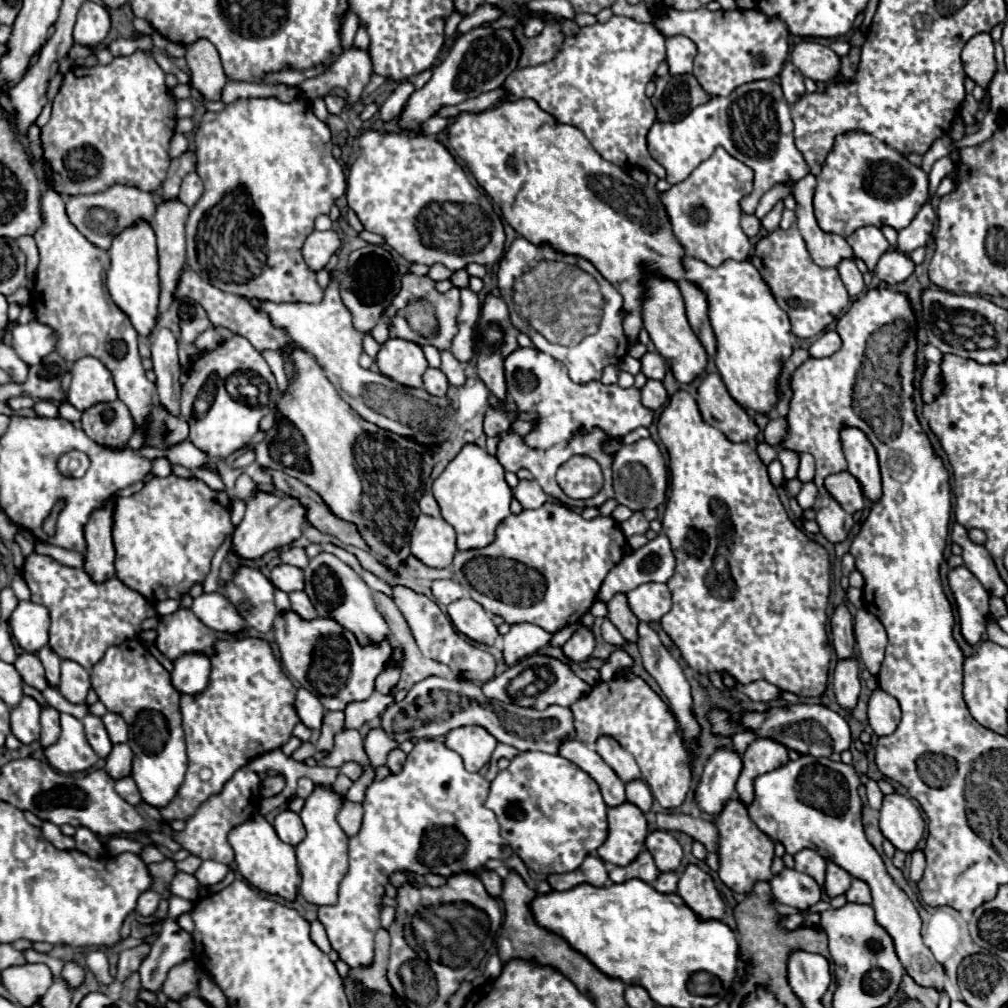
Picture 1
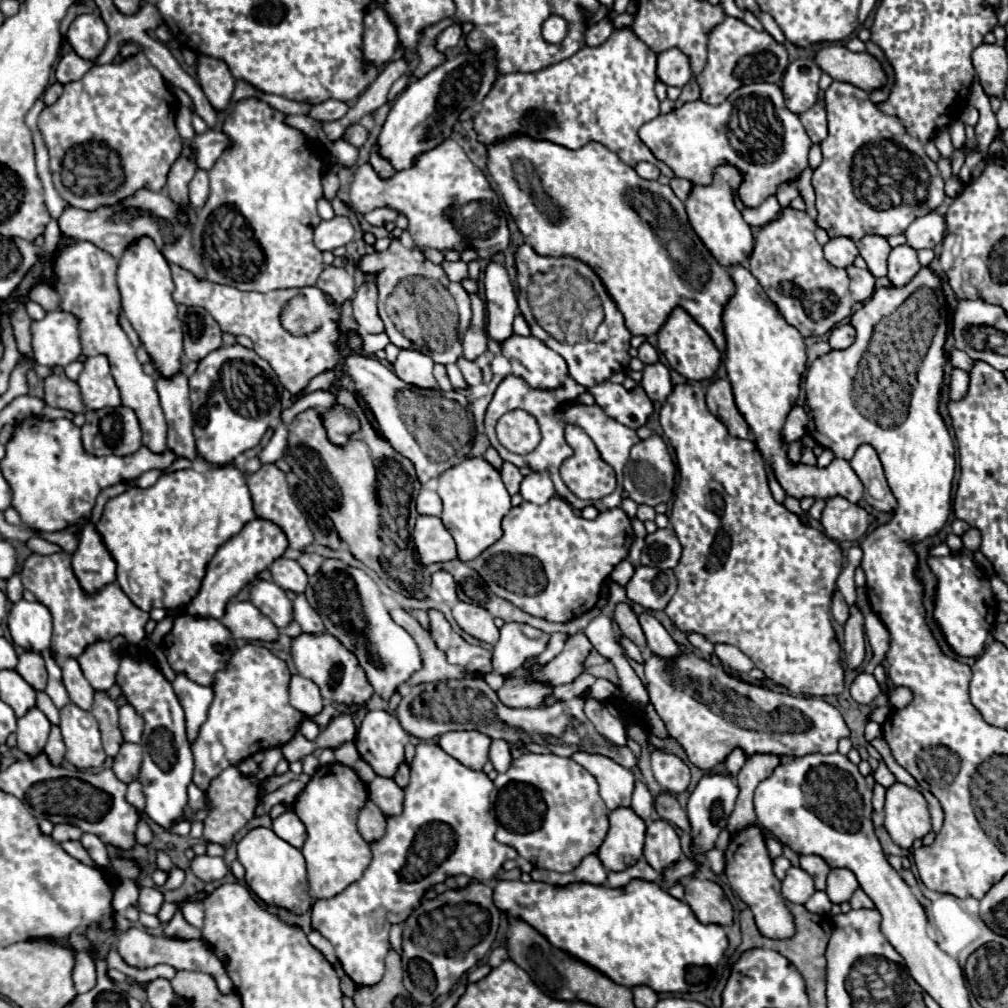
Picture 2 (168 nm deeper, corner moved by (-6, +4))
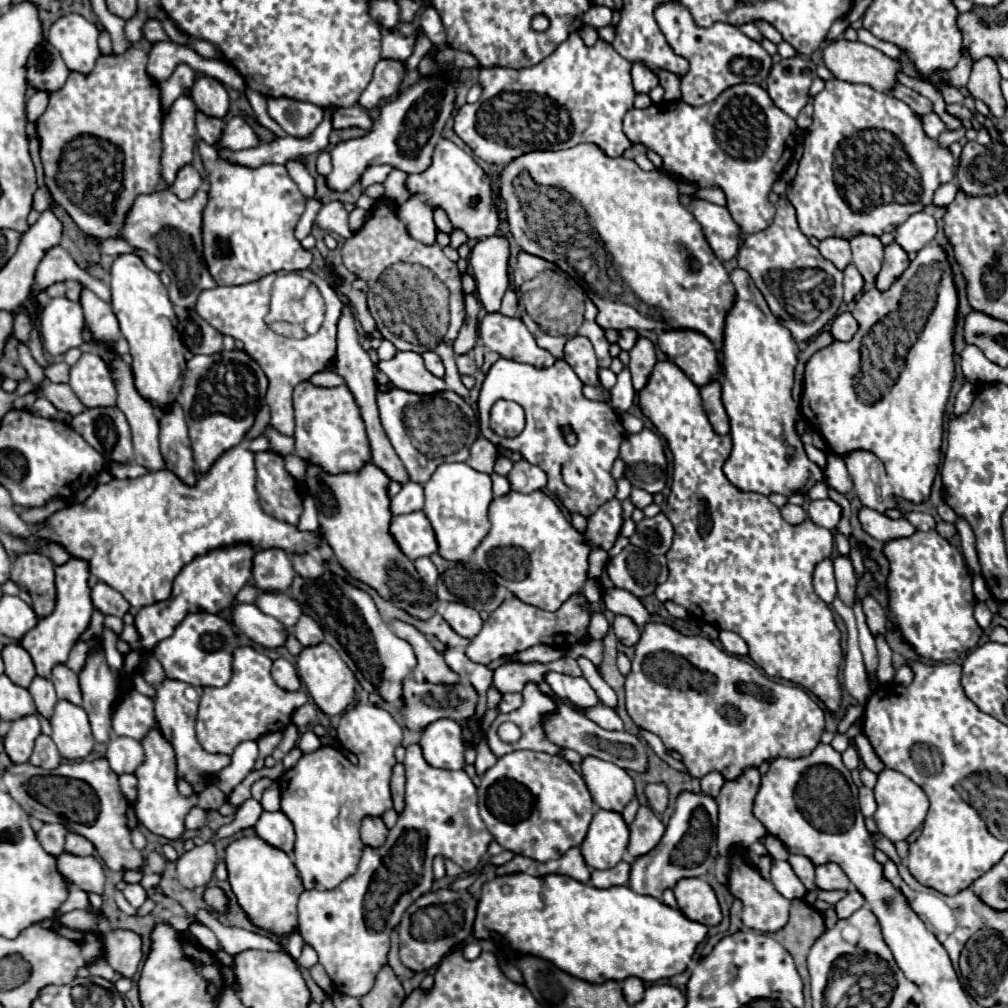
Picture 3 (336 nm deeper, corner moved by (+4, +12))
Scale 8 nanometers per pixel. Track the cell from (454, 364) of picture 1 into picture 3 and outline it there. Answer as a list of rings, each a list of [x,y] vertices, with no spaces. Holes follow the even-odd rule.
[[[457,355],[457,367],[459,367],[459,373],[461,375],[473,375],[475,373],[475,361],[471,355]]]

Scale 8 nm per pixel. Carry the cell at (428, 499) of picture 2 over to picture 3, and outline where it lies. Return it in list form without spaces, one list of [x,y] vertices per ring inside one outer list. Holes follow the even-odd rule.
[[[407,481],[403,489],[393,497],[393,515],[403,515],[403,513],[413,513],[423,509],[425,495],[423,487],[419,483]]]

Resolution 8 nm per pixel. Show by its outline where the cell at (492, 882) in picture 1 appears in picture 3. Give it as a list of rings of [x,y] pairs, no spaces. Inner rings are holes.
[[[527,873],[501,875],[483,885],[479,899],[479,915],[475,921],[475,937],[487,939],[491,933],[501,935],[503,943],[511,953],[533,953],[553,961],[565,973],[573,973],[583,981],[605,983],[623,981],[627,977],[639,977],[643,981],[659,981],[665,977],[679,975],[687,969],[697,945],[707,938],[707,925],[691,921],[679,909],[665,905],[651,895],[639,895],[629,885],[597,889],[593,885],[579,883],[565,875],[533,877]],[[509,883],[513,889],[509,895],[501,891],[501,885]]]

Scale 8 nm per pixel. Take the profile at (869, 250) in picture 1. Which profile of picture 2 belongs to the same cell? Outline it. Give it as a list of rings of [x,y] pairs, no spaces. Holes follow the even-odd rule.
[[[865,235],[859,243],[857,243],[859,255],[865,259],[867,269],[875,275],[875,277],[885,277],[887,275],[887,257],[889,257],[889,243],[885,237],[877,237],[877,235]]]

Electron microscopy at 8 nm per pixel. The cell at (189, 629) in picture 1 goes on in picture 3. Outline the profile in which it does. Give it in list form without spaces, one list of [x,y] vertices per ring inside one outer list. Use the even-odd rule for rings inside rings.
[[[191,613],[175,629],[175,633],[155,647],[153,655],[161,661],[169,679],[185,681],[193,687],[223,687],[231,679],[231,657],[237,647],[233,625],[219,615]]]

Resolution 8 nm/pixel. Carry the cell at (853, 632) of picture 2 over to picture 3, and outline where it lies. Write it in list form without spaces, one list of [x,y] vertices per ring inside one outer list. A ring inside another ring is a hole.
[[[837,557],[833,561],[835,565],[835,577],[837,577],[837,597],[847,605],[853,607],[855,603],[855,573],[853,573],[853,565],[851,559],[847,557]]]

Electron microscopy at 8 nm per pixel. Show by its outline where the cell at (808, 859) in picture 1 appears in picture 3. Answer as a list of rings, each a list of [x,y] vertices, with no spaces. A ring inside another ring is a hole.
[[[789,855],[787,861],[793,867],[793,871],[797,873],[797,877],[801,879],[801,883],[807,889],[813,889],[815,887],[815,865],[813,865],[813,861],[805,855]]]

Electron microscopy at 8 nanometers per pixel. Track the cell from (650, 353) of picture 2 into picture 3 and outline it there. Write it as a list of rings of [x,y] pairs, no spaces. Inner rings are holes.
[[[623,329],[623,331],[619,333],[619,341],[617,341],[617,343],[621,345],[621,349],[631,351],[637,339],[639,339],[639,333],[637,333],[635,329]]]

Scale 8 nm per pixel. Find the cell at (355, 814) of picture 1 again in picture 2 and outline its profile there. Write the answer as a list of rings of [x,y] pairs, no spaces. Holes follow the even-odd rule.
[[[367,801],[365,807],[361,809],[359,821],[357,821],[361,837],[367,843],[379,841],[379,837],[383,837],[383,833],[385,833],[385,823],[387,821],[385,821],[385,815],[381,813],[381,809],[373,801]]]

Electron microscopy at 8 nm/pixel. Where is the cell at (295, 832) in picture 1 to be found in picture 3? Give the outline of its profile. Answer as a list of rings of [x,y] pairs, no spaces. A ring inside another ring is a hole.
[[[265,811],[261,813],[259,821],[255,823],[255,833],[271,843],[273,847],[283,849],[285,853],[293,851],[293,841],[295,841],[295,829],[289,817],[283,811]]]

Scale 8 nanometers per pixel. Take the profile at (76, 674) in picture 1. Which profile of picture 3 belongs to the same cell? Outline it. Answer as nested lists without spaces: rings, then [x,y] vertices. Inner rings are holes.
[[[59,663],[51,671],[51,681],[55,685],[55,691],[57,691],[59,699],[67,699],[75,705],[81,705],[81,689],[79,689],[77,673],[73,673],[69,667]]]

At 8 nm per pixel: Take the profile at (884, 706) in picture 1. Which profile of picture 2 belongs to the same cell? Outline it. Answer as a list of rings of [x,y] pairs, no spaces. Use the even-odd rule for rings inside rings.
[[[895,687],[895,689],[891,691],[891,695],[889,695],[889,707],[901,709],[901,707],[905,707],[911,699],[913,699],[911,689],[907,689],[907,687]]]

